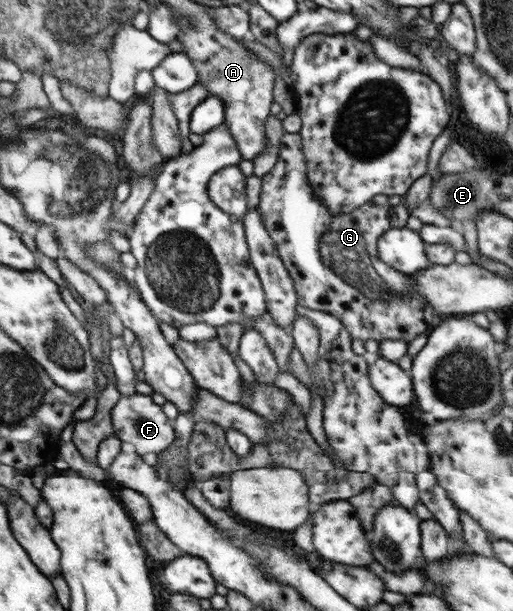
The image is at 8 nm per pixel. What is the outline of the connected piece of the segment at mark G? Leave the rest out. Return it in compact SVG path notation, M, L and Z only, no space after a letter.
M298 132L288 133L280 139L277 163L262 179L258 211L270 237L275 241L278 255L288 269L298 296L298 305L335 316L350 333L351 340L406 340L410 342L428 333L430 328L442 322L442 316L432 305L424 301L410 285L410 274L390 267L378 256L378 242L391 228L394 228L394 200L388 195L376 195L362 208L344 213L330 213L328 205L312 193L308 183L306 157L302 152L303 144Z

